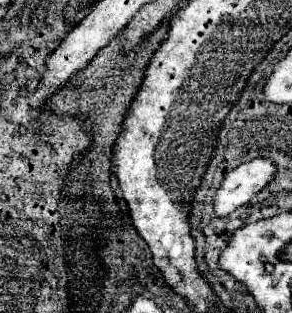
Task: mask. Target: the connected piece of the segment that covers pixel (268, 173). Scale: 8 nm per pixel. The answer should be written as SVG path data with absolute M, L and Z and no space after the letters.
M252 159L238 165L234 171L226 173L214 201L216 217L230 215L244 203L248 203L256 193L260 193L276 177L276 163L272 159Z

